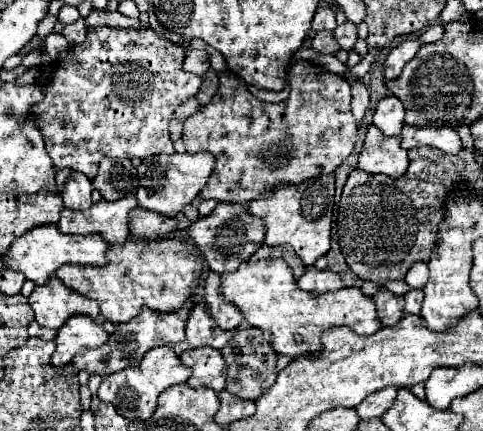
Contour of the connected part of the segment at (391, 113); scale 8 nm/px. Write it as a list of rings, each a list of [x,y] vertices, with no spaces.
[[[394,95],[378,101],[376,111],[374,111],[374,125],[388,137],[400,135],[402,125],[404,125],[404,109],[402,109],[402,103]]]

